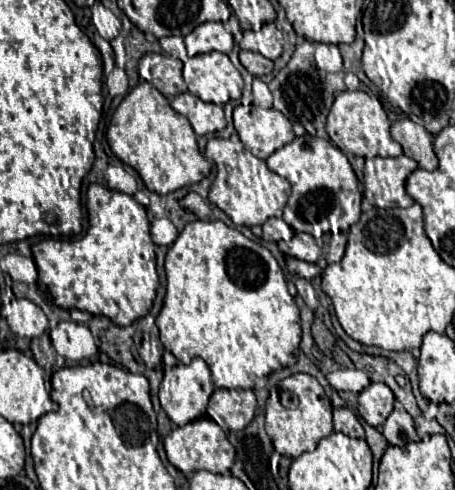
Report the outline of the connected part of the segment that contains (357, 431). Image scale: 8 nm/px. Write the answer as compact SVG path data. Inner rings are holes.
M350 408L334 410L334 432L342 432L350 438L364 438L364 428Z

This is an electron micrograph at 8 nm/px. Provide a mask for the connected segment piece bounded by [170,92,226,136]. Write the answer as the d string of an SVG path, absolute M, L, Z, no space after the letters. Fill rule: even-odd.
M184 92L178 94L170 100L170 106L178 112L184 114L194 132L204 136L204 134L214 134L226 128L226 120L224 120L224 110L218 104L210 104L210 102L202 102L198 96Z

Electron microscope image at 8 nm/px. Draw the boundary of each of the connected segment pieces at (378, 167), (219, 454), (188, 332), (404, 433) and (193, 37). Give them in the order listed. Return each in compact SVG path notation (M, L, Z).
M408 156L374 157L365 160L364 196L374 206L410 206L414 200L406 194L406 178L418 168L418 162Z
M198 418L194 422L188 422L182 428L172 430L164 440L164 448L166 448L170 464L176 466L184 474L198 472L198 470L210 470L214 474L228 474L236 456L234 446L228 442L228 436L212 418Z
M194 220L184 226L168 248L164 270L166 298L156 318L156 326L160 328L164 348L182 364L190 364L192 358L200 356L210 366L216 388L254 388L258 378L266 378L274 370L296 364L302 340L300 310L286 288L282 268L268 248L246 238L224 222Z
M394 410L386 424L382 426L382 434L388 440L388 444L392 446L406 446L408 442L416 440L416 428L414 428L414 420L406 410Z
M204 22L204 24L196 26L184 38L184 42L188 48L188 56L212 52L212 50L230 54L234 48L234 36L230 32L226 32L222 22Z

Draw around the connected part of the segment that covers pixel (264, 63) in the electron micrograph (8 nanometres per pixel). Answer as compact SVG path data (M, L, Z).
M242 50L242 52L240 52L240 64L242 64L252 76L264 76L264 74L270 74L270 72L272 72L272 60L264 58L262 54L256 54L256 52L246 52L246 50Z

